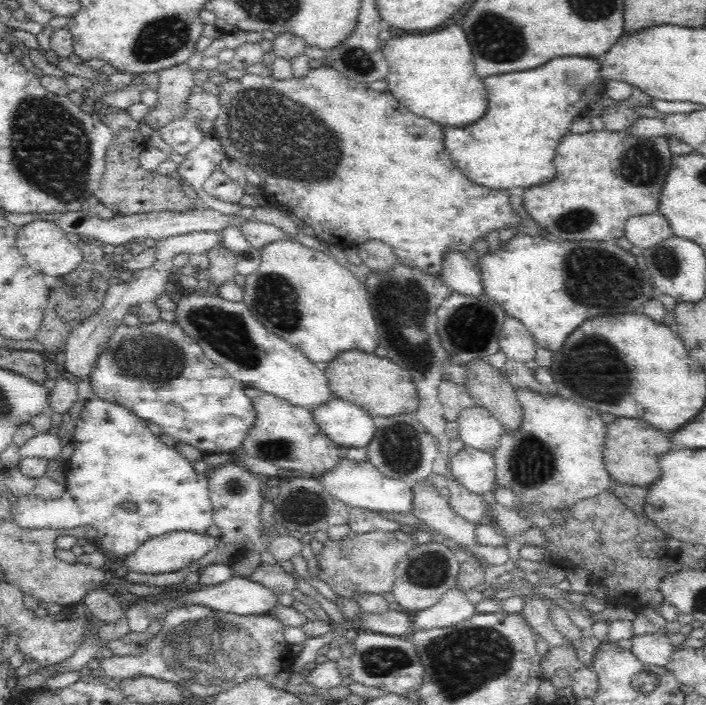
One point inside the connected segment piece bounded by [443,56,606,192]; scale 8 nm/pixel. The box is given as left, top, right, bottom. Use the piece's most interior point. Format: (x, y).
(513, 145)

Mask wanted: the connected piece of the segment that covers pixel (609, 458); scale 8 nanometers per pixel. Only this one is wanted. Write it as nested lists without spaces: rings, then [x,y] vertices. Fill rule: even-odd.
[[[618,416],[606,425],[606,436],[602,450],[604,467],[612,479],[622,484],[648,486],[660,476],[658,458],[674,449],[665,432],[655,429],[645,420]]]

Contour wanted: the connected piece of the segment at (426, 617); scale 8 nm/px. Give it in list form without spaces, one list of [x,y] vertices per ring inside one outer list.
[[[457,584],[444,592],[436,604],[419,609],[411,615],[411,632],[444,628],[447,624],[466,620],[476,614],[474,606]]]

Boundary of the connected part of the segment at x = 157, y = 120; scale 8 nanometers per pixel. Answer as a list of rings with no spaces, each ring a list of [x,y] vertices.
[[[187,62],[174,64],[156,72],[158,74],[157,93],[159,99],[154,110],[151,110],[143,121],[153,129],[159,130],[174,120],[172,116],[181,118],[186,111],[184,100],[190,96],[190,88],[194,86],[193,71]]]

